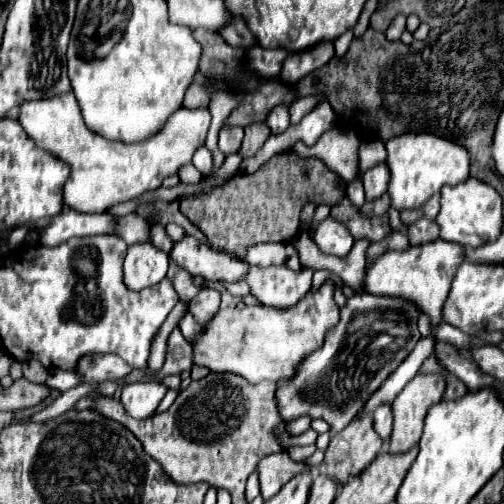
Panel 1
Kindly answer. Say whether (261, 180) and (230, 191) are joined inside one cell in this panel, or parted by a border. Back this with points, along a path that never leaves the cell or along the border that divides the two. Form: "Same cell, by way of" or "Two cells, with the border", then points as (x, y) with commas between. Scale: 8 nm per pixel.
Same cell, by way of (234, 192)

